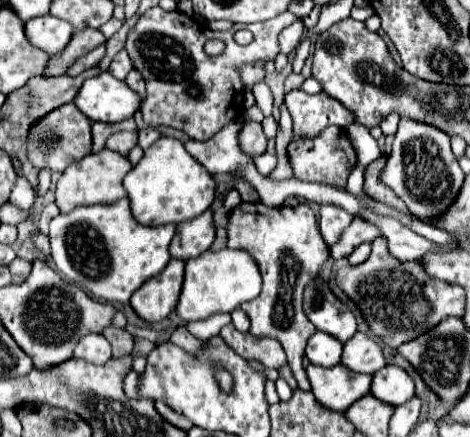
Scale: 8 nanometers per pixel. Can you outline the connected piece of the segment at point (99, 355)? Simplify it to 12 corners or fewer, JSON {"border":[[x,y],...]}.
{"border":[[102,334],[80,338],[74,358],[106,364],[112,358]]}

